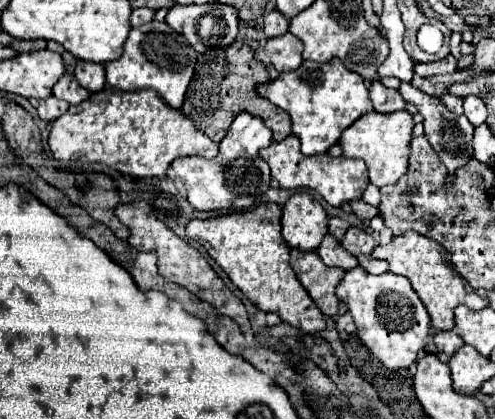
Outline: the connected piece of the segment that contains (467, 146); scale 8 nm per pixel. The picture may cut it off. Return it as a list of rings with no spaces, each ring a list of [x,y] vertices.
[[[400,83],[398,91],[400,91],[400,95],[402,95],[408,103],[418,105],[418,111],[424,115],[426,137],[428,137],[428,141],[432,143],[434,151],[438,153],[440,161],[448,167],[448,171],[460,169],[462,165],[466,165],[466,161],[470,161],[470,159],[474,157],[474,155],[472,155],[472,133],[474,133],[474,127],[470,125],[470,121],[468,121],[464,115],[456,115],[456,113],[448,111],[436,97],[426,95],[426,93],[414,89],[410,83]]]

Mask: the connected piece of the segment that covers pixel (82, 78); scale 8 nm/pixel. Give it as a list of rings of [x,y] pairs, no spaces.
[[[78,61],[76,71],[74,71],[76,79],[80,85],[84,85],[86,89],[94,91],[102,91],[106,85],[106,73],[104,73],[104,65],[100,63],[90,63],[90,61]]]

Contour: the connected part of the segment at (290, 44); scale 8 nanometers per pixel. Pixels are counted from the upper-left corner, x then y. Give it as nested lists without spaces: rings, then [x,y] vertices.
[[[292,33],[274,37],[266,43],[264,53],[268,55],[270,63],[276,71],[294,71],[302,65],[302,43]]]

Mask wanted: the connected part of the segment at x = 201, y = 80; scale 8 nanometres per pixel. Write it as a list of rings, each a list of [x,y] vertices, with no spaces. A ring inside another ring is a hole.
[[[234,41],[228,47],[210,49],[204,55],[200,55],[196,61],[196,73],[186,91],[182,113],[190,117],[194,125],[216,143],[222,141],[234,117],[242,111],[264,119],[268,129],[274,133],[274,141],[282,141],[286,135],[292,133],[288,113],[282,111],[282,119],[280,119],[280,109],[256,93],[256,85],[268,81],[270,79],[266,65],[256,57],[256,53],[246,43]]]

